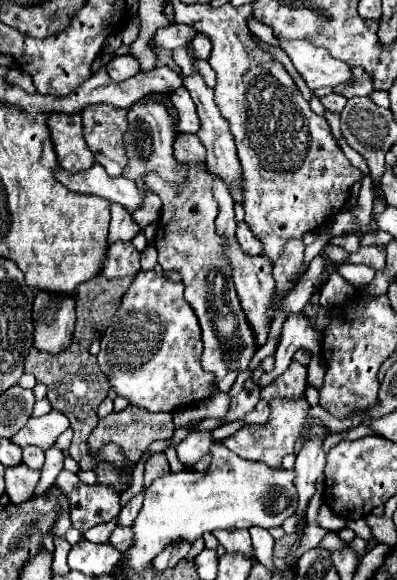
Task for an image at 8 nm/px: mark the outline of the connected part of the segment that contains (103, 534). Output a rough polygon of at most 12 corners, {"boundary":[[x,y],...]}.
{"boundary":[[118,518],[110,524],[94,526],[84,534],[90,542],[108,542],[118,526]]}

